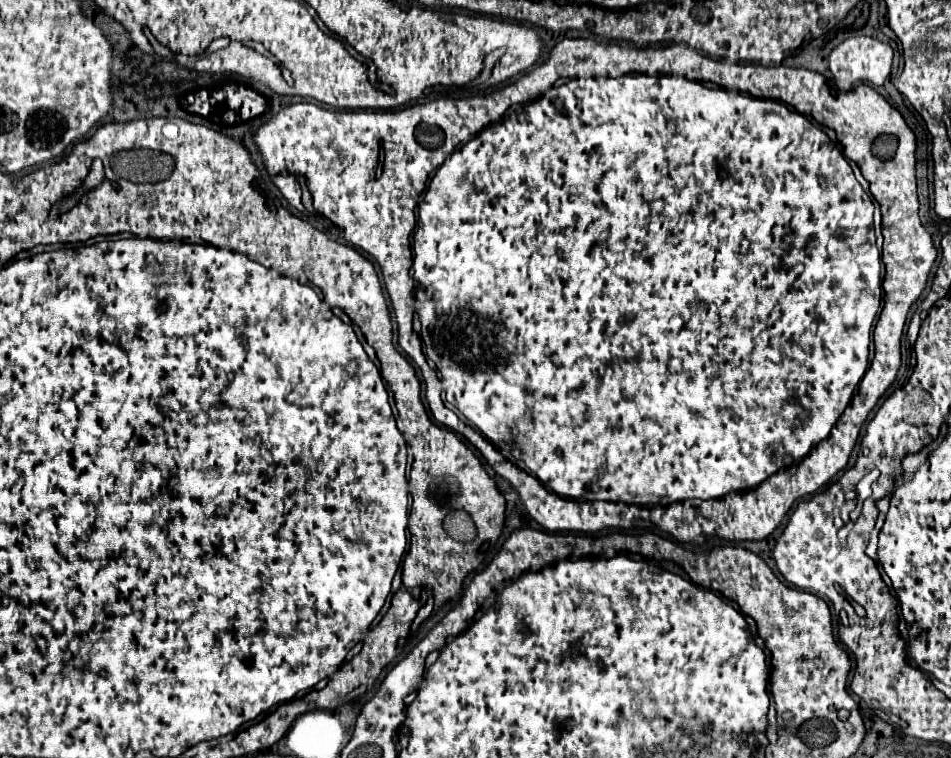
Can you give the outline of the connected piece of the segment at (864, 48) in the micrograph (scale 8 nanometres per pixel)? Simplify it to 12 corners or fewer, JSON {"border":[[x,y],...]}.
{"border":[[847,38],[829,54],[839,90],[881,86],[891,74],[891,46]]}

